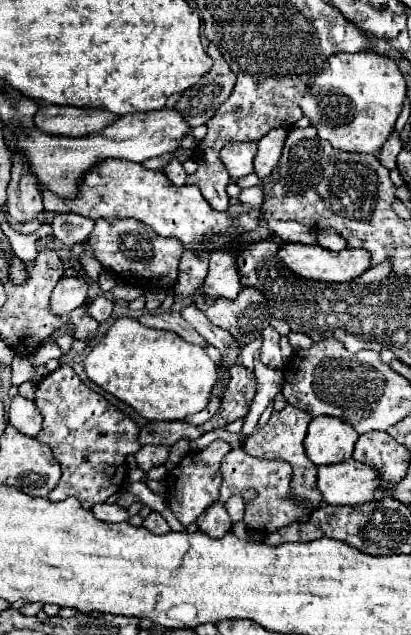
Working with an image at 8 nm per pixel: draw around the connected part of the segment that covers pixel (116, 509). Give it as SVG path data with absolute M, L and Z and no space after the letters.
M100 502L92 508L92 514L102 520L102 522L124 522L128 520L128 512L118 506L118 504L108 504L108 502Z

